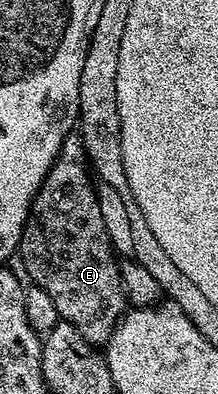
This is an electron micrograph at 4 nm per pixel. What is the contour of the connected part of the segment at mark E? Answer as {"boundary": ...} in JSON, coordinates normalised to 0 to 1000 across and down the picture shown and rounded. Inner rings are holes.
{"boundary":[[[330,338],[289,360],[289,381],[243,409],[206,459],[179,472],[179,485],[142,515],[142,538],[124,546],[87,604],[78,657],[106,665],[106,678],[142,706],[138,716],[225,749],[257,777],[271,810],[339,825],[353,845],[372,845],[399,871],[472,876],[518,848],[592,772],[546,701],[550,660],[514,629],[500,591],[482,591],[482,561],[463,561],[463,520],[436,477],[427,434],[408,421],[376,350]]]}

